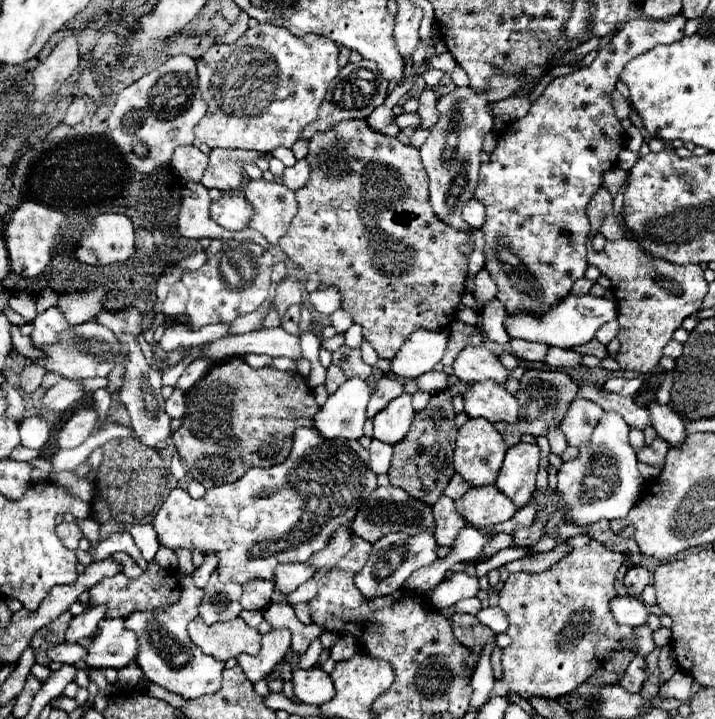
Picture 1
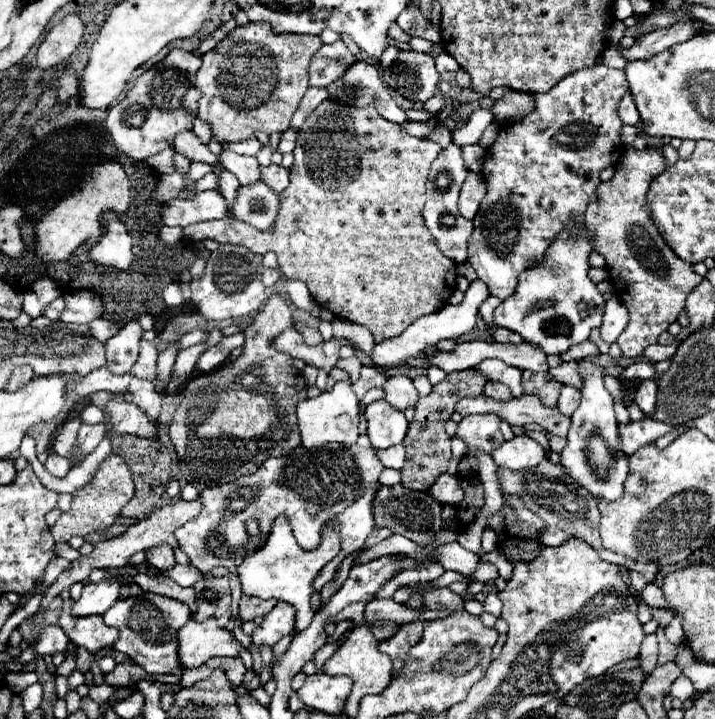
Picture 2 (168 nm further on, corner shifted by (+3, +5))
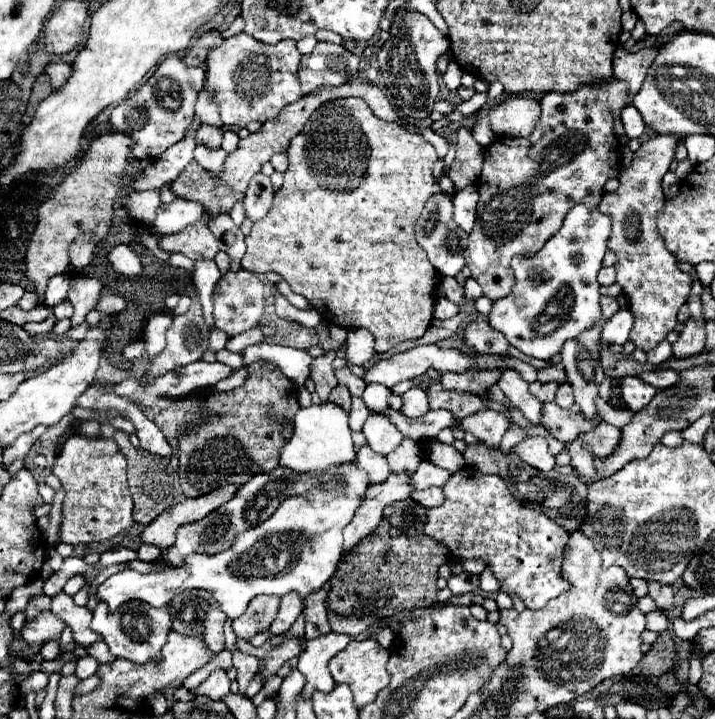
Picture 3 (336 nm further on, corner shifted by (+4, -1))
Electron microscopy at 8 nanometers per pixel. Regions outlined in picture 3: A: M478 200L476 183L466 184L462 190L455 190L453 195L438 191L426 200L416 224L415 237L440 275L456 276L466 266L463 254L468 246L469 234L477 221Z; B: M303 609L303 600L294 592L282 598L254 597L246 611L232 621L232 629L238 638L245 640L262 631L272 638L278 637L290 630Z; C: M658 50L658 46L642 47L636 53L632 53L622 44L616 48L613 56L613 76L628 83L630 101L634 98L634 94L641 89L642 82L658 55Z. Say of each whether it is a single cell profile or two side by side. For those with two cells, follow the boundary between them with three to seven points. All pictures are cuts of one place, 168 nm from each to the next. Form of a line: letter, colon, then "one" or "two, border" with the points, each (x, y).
A: two, border (453, 195), (452, 216), (455, 222), (469, 233)
B: two, border (281, 598), (277, 613), (270, 621), (267, 631)
C: one

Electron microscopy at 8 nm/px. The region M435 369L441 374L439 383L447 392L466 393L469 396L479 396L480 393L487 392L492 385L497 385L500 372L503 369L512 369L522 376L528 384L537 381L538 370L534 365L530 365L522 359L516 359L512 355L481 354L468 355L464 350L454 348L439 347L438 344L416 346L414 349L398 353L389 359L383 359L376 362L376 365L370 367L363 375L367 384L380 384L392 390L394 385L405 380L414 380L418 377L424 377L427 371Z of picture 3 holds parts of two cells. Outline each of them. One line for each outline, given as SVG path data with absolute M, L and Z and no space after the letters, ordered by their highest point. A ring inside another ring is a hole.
M438 344L416 346L414 349L404 351L404 353L398 353L398 355L389 357L389 359L380 360L376 362L376 365L365 371L366 373L363 375L363 379L367 384L380 384L392 390L392 387L397 385L397 383L405 380L414 380L421 376L424 377L430 369L435 369L440 374L446 372L459 374L471 372L471 370L497 368L512 369L518 372L528 384L537 381L538 370L536 370L536 367L526 361L522 361L522 359L516 359L512 355L481 354L477 352L475 355L468 355L468 353L464 353L464 350L443 348L439 347Z
M503 368L471 370L471 372L441 374L439 383L447 392L466 393L469 396L479 396L487 392L492 385L497 385L500 372Z

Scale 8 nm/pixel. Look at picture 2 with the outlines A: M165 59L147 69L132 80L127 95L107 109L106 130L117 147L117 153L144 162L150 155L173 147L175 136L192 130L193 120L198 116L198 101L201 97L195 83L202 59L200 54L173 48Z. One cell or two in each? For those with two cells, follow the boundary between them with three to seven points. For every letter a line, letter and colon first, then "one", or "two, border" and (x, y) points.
A: one

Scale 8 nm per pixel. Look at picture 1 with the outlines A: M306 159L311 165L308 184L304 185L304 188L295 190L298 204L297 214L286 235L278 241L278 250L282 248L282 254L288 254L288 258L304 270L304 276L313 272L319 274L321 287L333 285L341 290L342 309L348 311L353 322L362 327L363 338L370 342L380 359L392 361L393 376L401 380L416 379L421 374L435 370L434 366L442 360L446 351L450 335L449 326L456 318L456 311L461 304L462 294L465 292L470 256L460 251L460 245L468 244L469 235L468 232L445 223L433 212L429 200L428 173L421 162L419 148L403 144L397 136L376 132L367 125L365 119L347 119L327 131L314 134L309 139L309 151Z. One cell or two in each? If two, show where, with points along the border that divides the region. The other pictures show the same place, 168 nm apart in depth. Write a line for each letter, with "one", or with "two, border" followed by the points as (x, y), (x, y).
A: two, border (448, 329), (441, 328), (431, 331), (417, 328), (403, 342), (392, 360)

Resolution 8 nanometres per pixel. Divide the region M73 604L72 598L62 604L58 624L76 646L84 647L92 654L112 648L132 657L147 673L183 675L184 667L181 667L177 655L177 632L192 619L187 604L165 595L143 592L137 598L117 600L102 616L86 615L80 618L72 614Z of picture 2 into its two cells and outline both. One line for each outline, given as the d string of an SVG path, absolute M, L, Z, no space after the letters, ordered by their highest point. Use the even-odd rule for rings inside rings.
M143 592L137 595L137 598L117 600L103 613L102 619L109 627L118 630L118 637L113 642L112 649L132 657L147 673L182 676L184 667L181 667L178 660L177 632L192 619L189 609L187 604L171 597Z
M74 600L62 604L59 626L76 646L84 647L88 653L96 654L103 649L112 648L117 640L118 630L105 624L101 615L76 617L72 614Z

